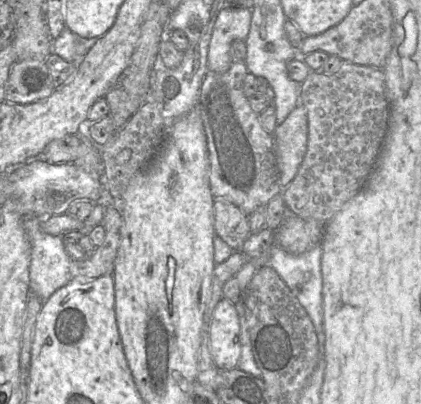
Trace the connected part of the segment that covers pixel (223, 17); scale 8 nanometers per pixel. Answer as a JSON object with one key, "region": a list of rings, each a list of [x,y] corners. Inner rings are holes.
{"region":[[[225,5],[217,15],[208,51],[208,70],[224,73],[233,61],[230,56],[231,44],[235,40],[245,40],[250,29],[251,9],[239,6]]]}

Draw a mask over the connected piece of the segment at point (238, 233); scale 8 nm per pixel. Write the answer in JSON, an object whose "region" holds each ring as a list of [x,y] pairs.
{"region":[[[224,199],[214,202],[215,235],[224,240],[233,252],[240,252],[251,234],[249,216]]]}

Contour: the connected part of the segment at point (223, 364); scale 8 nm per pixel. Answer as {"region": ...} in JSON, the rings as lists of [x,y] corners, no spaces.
{"region":[[[226,299],[219,301],[212,315],[209,351],[220,371],[237,367],[241,355],[240,323],[235,305]]]}

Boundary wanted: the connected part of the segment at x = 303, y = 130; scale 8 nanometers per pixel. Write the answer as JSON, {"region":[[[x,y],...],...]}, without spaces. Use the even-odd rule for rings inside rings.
{"region":[[[298,104],[274,131],[279,182],[286,188],[298,173],[308,146],[306,109]]]}

